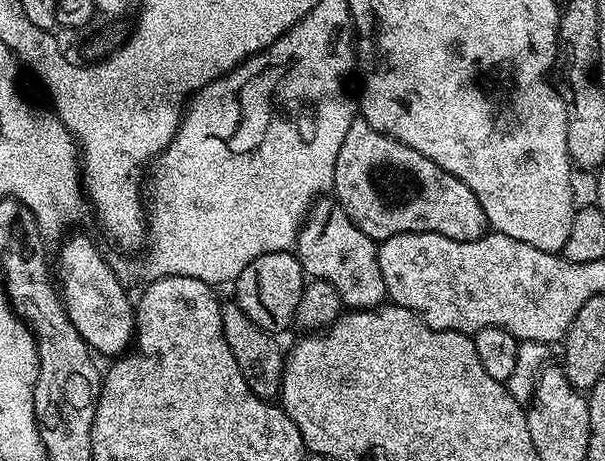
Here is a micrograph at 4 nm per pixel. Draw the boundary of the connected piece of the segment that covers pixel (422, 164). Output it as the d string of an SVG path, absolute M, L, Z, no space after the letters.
M360 116L355 117L344 144L340 144L332 194L352 224L375 240L397 234L439 234L448 240L475 242L488 233L484 208L464 180L444 172L416 148L376 132Z

